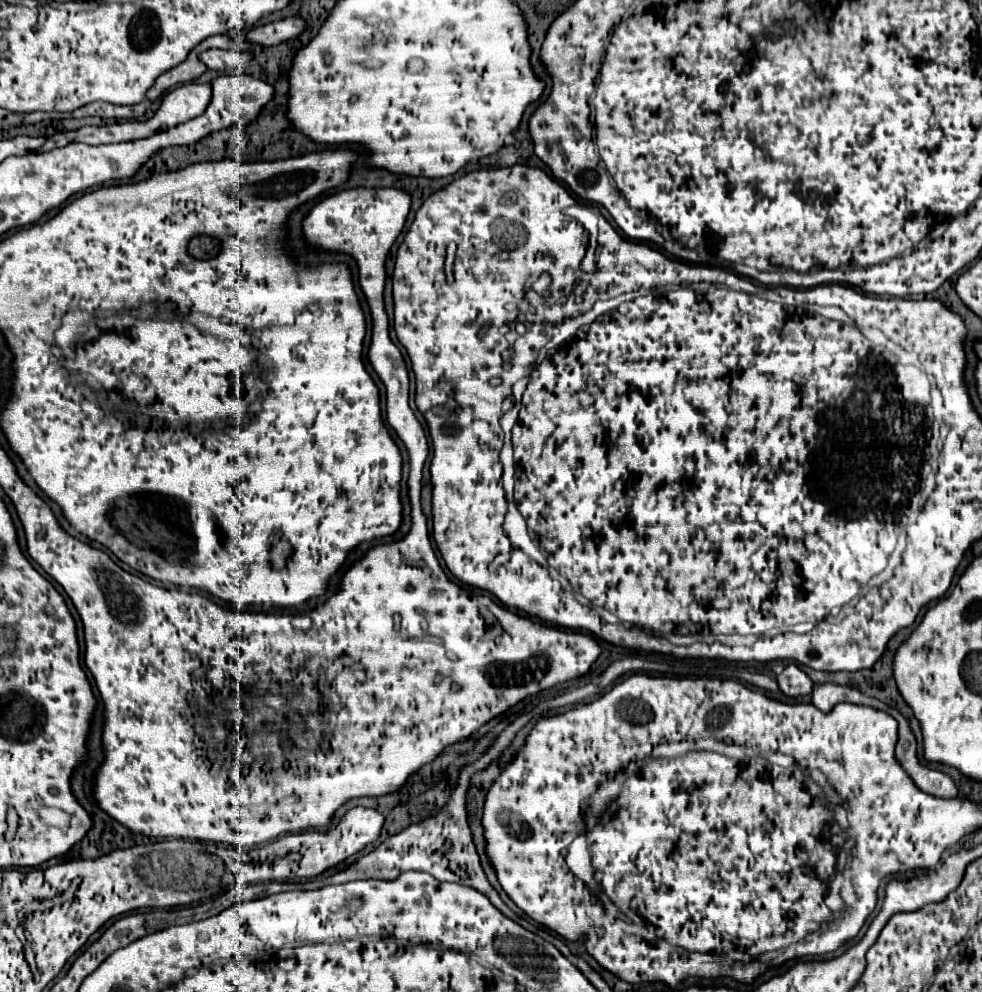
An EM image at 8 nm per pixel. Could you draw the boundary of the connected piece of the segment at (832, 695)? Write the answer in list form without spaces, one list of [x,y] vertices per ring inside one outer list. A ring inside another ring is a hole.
[[[817,684],[813,688],[811,694],[811,702],[821,710],[821,712],[829,712],[835,704],[839,702],[853,702],[853,704],[865,704],[865,706],[873,706],[877,710],[885,710],[887,712],[887,704],[883,704],[877,698],[869,698],[865,694],[861,694],[857,688],[851,686],[839,686],[839,684]]]

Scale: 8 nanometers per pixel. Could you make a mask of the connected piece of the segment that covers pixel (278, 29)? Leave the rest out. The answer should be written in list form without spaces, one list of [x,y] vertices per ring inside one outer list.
[[[295,16],[295,18],[285,18],[279,22],[253,28],[245,34],[245,40],[259,46],[277,46],[281,42],[287,42],[299,36],[303,30],[305,30],[305,22],[299,16]]]

